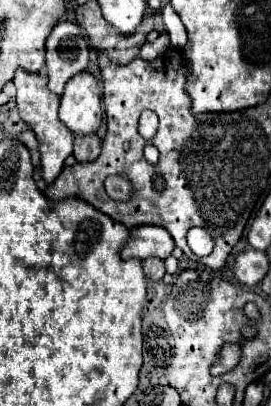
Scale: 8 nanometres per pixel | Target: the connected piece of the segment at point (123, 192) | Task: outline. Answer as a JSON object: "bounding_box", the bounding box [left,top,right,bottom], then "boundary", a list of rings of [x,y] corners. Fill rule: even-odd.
{"bounding_box":[104,176,132,202],"boundary":[[[110,176],[106,178],[104,188],[106,194],[108,194],[112,200],[124,202],[124,200],[132,198],[132,184],[130,184],[128,178],[124,176]]]}

